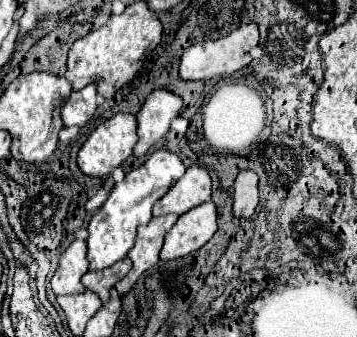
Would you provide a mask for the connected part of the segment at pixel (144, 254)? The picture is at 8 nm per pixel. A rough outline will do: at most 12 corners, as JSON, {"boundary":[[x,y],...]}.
{"boundary":[[177,215],[153,217],[137,229],[133,269],[115,289],[125,295],[157,267],[163,237]]}

